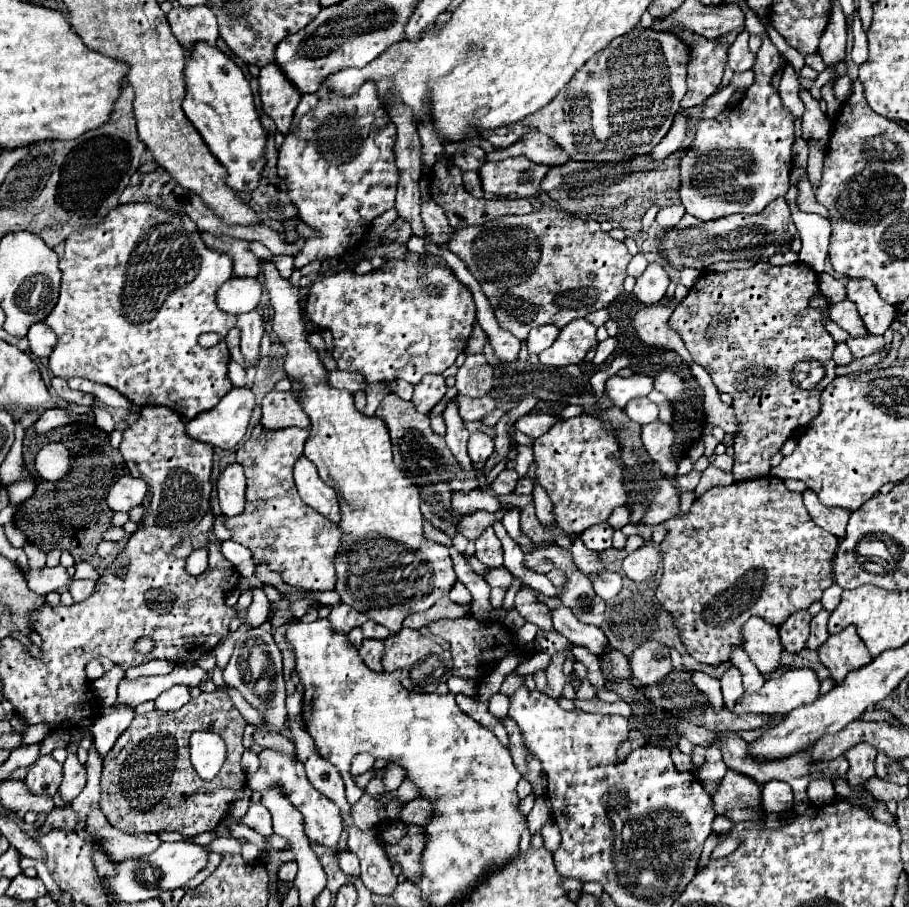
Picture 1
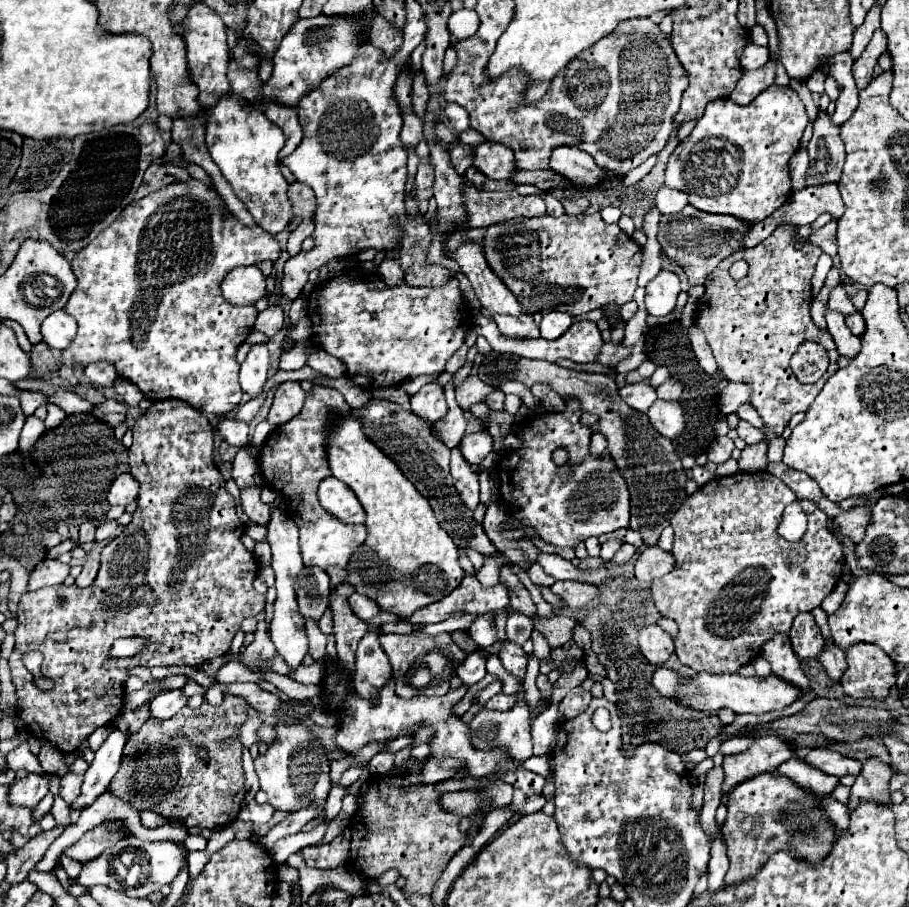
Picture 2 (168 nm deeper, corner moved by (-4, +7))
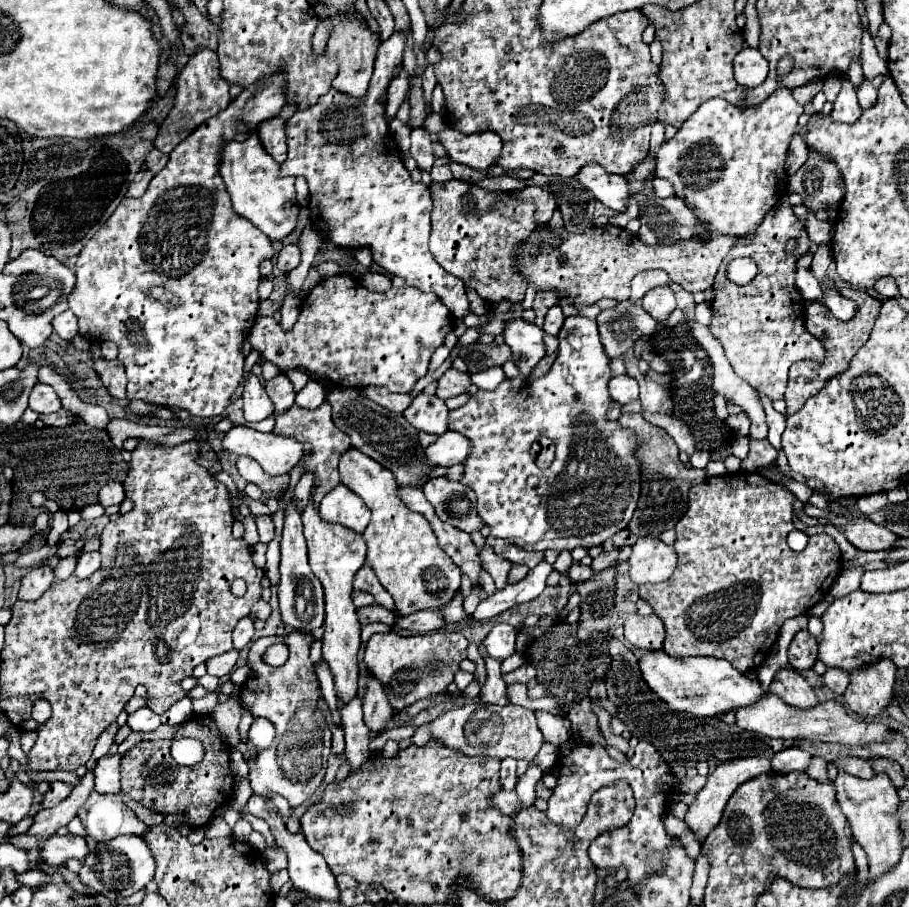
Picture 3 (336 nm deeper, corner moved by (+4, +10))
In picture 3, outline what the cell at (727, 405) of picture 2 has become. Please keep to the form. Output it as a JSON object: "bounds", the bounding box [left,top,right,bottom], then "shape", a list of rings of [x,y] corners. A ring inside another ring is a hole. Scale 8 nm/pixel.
{"bounds":[683,317,767,439],"shape":[[[685,317],[683,323],[687,323],[687,327],[689,327],[691,335],[695,337],[695,341],[697,341],[697,343],[705,349],[705,353],[709,355],[709,361],[711,361],[711,365],[713,365],[713,393],[725,397],[725,399],[727,399],[729,403],[733,403],[733,405],[739,405],[739,407],[747,413],[747,417],[749,417],[749,421],[751,421],[751,431],[749,431],[749,435],[755,437],[755,439],[765,439],[765,437],[767,437],[767,423],[765,423],[765,411],[763,411],[763,405],[761,405],[761,399],[759,399],[757,391],[751,389],[743,379],[739,379],[739,377],[735,375],[735,371],[731,369],[729,361],[727,361],[725,355],[723,355],[721,343],[715,341],[715,337],[709,333],[707,327],[699,325],[697,321],[691,321],[689,317]]]}

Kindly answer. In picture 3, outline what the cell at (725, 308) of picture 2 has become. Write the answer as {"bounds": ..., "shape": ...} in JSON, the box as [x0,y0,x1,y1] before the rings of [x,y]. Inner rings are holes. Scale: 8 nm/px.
{"bounds":[709,199,825,401],"shape":[[[781,199],[771,211],[767,211],[755,235],[747,241],[739,241],[729,251],[713,283],[715,299],[711,301],[713,317],[709,331],[721,341],[733,371],[771,401],[783,399],[787,371],[795,361],[813,359],[821,363],[825,355],[823,343],[803,327],[805,301],[795,287],[795,267],[799,257],[809,251],[809,245],[811,241],[801,219],[793,211],[793,205],[789,205],[787,199]],[[791,237],[799,239],[799,249],[793,255],[785,255],[783,249]],[[737,257],[749,257],[757,263],[757,275],[747,285],[737,285],[727,279],[727,265]]]}

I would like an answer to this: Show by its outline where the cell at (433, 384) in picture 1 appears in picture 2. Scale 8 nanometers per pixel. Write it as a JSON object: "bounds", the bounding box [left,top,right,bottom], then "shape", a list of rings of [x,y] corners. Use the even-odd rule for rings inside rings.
{"bounds":[411,382,447,424],"shape":[[[437,382],[425,384],[415,396],[411,396],[411,412],[427,420],[429,424],[445,418],[447,402],[443,396],[443,386]]]}

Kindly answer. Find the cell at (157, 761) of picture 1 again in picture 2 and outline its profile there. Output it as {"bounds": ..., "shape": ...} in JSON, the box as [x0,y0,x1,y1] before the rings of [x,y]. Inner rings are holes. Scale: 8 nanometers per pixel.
{"bounds":[109,694,247,830],"shape":[[[231,694],[225,696],[221,706],[211,706],[207,702],[203,702],[203,706],[197,710],[185,706],[179,714],[175,714],[175,718],[169,718],[167,722],[155,722],[153,718],[149,718],[143,724],[143,728],[139,732],[131,734],[127,740],[127,746],[123,750],[121,768],[109,786],[111,794],[129,802],[137,810],[157,812],[163,818],[181,822],[187,828],[197,826],[197,828],[213,830],[217,826],[229,824],[231,820],[237,818],[237,814],[241,810],[241,802],[245,798],[245,788],[243,788],[245,774],[243,774],[243,764],[241,764],[241,750],[243,750],[241,742],[235,740],[231,744],[225,744],[223,740],[231,738],[245,720],[247,720],[245,698],[231,696]],[[199,750],[207,750],[211,760],[201,762],[197,758]]]}

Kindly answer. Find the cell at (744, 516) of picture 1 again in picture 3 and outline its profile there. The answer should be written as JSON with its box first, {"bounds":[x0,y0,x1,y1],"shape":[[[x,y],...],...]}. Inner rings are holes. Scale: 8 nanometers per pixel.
{"bounds":[639,471,841,673],"shape":[[[739,471],[739,473],[727,473],[723,477],[707,477],[703,483],[691,487],[687,511],[685,511],[683,519],[679,519],[679,523],[675,525],[677,541],[675,541],[673,547],[675,547],[677,559],[679,559],[679,563],[675,567],[675,573],[671,575],[671,579],[663,581],[663,583],[641,585],[639,587],[639,597],[645,599],[653,607],[655,615],[659,615],[659,619],[665,623],[667,637],[665,637],[665,643],[663,643],[663,651],[667,655],[671,655],[671,657],[685,657],[685,659],[687,657],[697,657],[697,655],[709,655],[709,657],[717,657],[717,659],[727,659],[739,673],[745,673],[749,669],[757,669],[769,657],[769,651],[775,647],[775,641],[779,637],[781,625],[787,619],[791,619],[791,617],[809,613],[809,609],[827,595],[827,591],[831,589],[835,577],[841,571],[839,545],[833,541],[831,535],[819,533],[815,537],[809,537],[809,543],[807,543],[807,547],[801,553],[791,551],[789,545],[787,545],[787,535],[795,529],[795,525],[793,525],[793,501],[795,501],[795,495],[791,491],[787,491],[783,485],[763,477],[761,473]]]}

